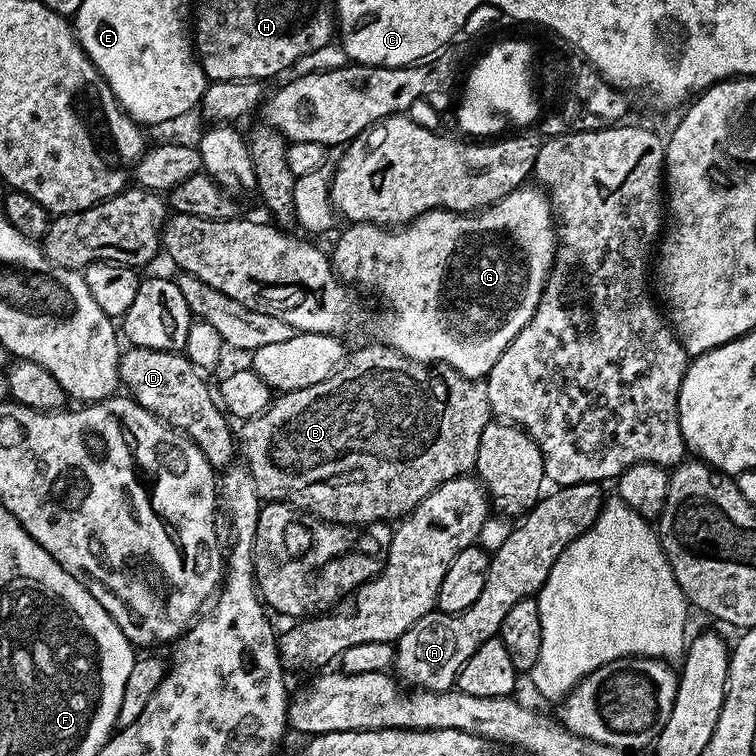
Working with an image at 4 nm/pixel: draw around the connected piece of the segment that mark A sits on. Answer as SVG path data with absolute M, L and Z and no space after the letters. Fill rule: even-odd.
M599 483L565 484L552 490L556 492L549 496L548 493L541 495L533 508L513 527L506 542L491 553L486 586L482 586L478 602L464 612L427 612L395 641L395 675L409 689L423 690L428 694L444 692L448 687L451 689L474 650L499 633L502 618L506 618L510 606L535 597L544 587L564 547L594 526L606 499L605 493L600 493L600 488Z

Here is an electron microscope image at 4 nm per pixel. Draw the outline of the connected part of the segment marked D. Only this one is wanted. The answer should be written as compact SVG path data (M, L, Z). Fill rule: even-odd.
M125 347L120 354L120 384L126 389L127 395L136 403L140 404L150 414L154 414L163 424L169 424L171 428L180 432L210 462L214 470L224 470L233 463L238 452L238 442L234 437L234 428L231 428L229 417L223 407L218 403L217 397L208 389L208 384L195 366L188 361L188 357L178 352L167 352L166 350L150 350L149 348Z

